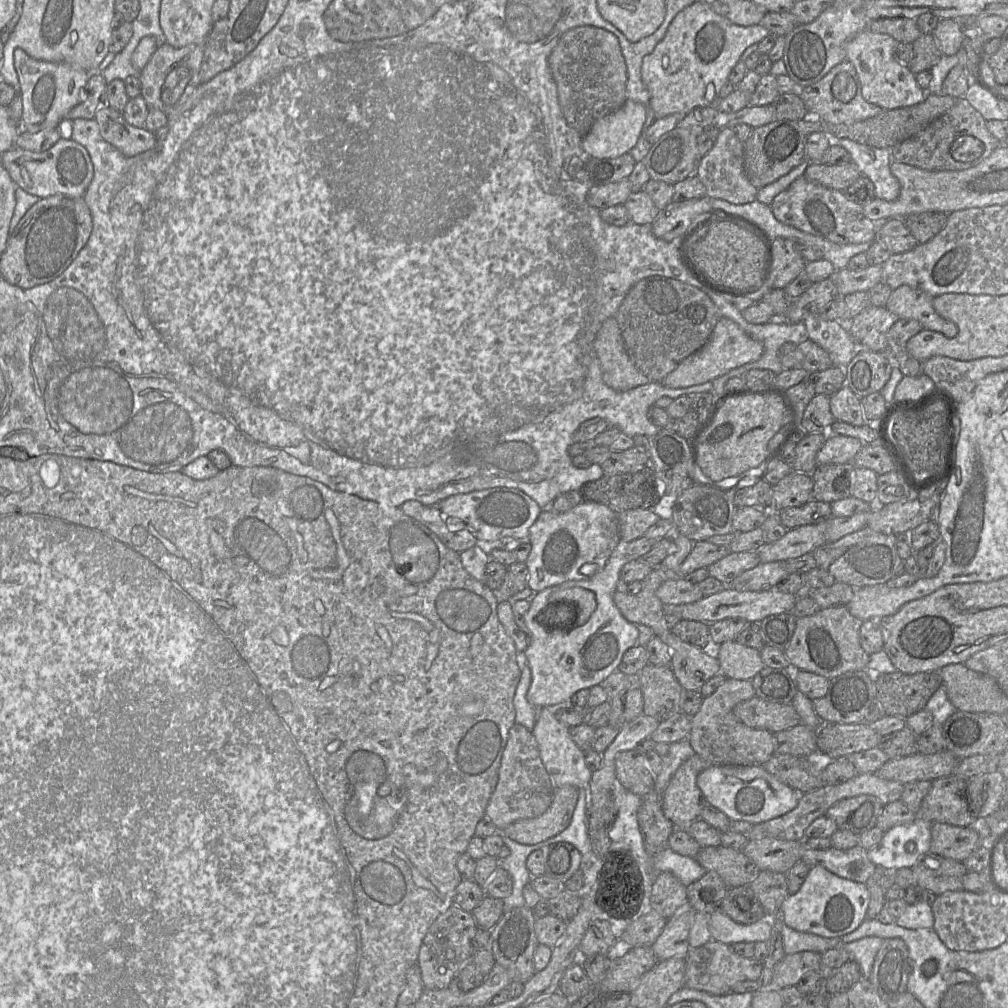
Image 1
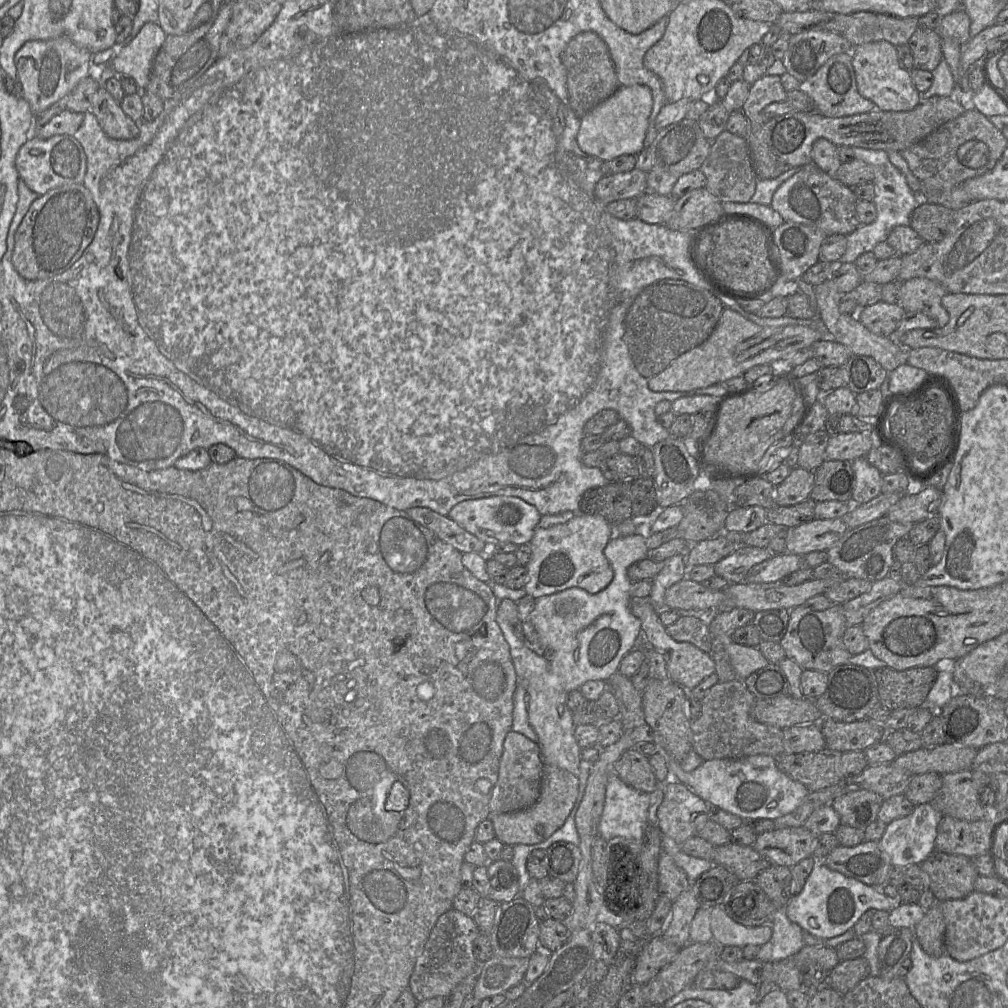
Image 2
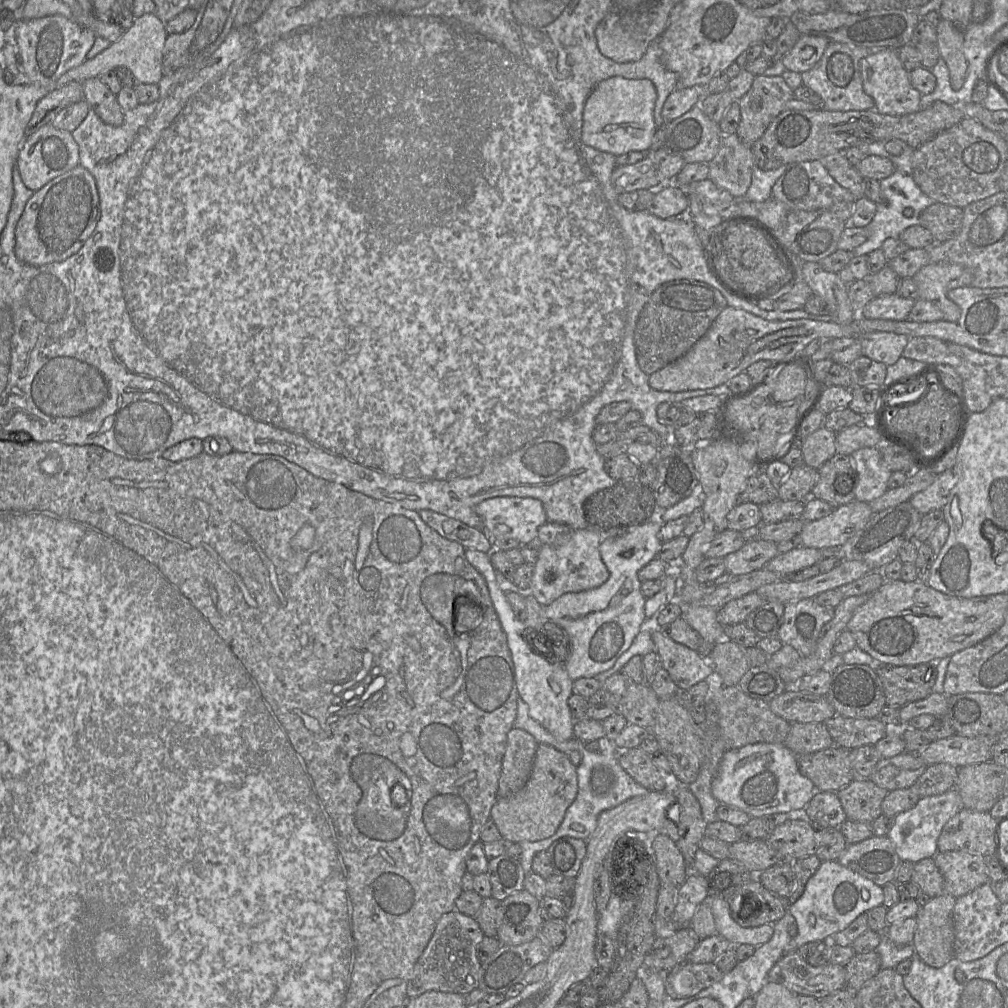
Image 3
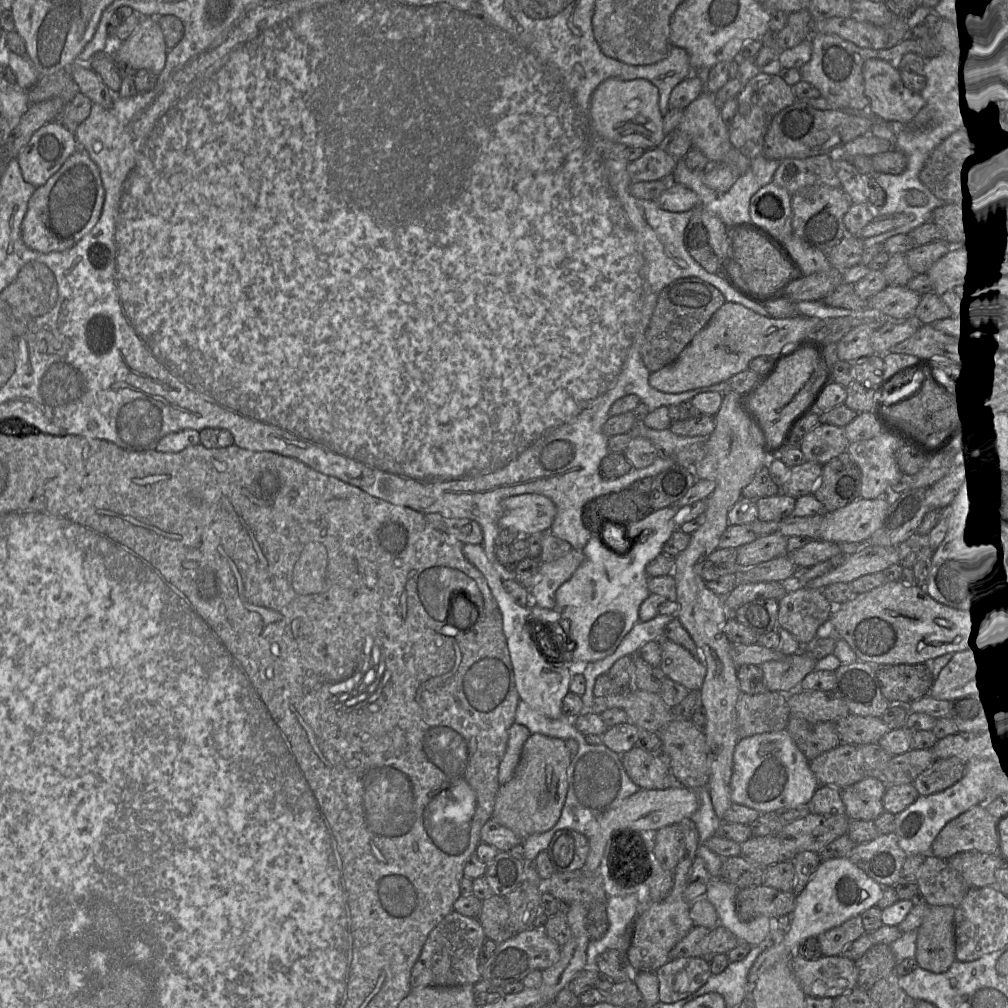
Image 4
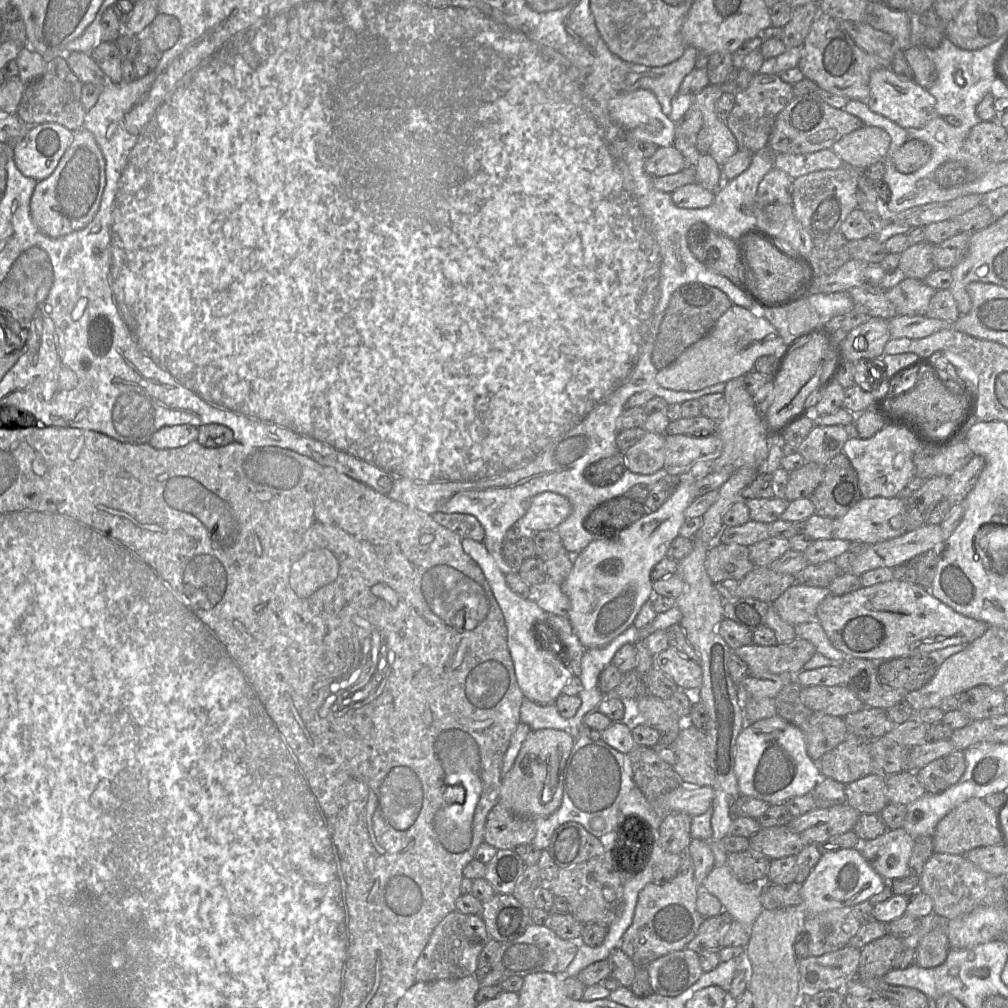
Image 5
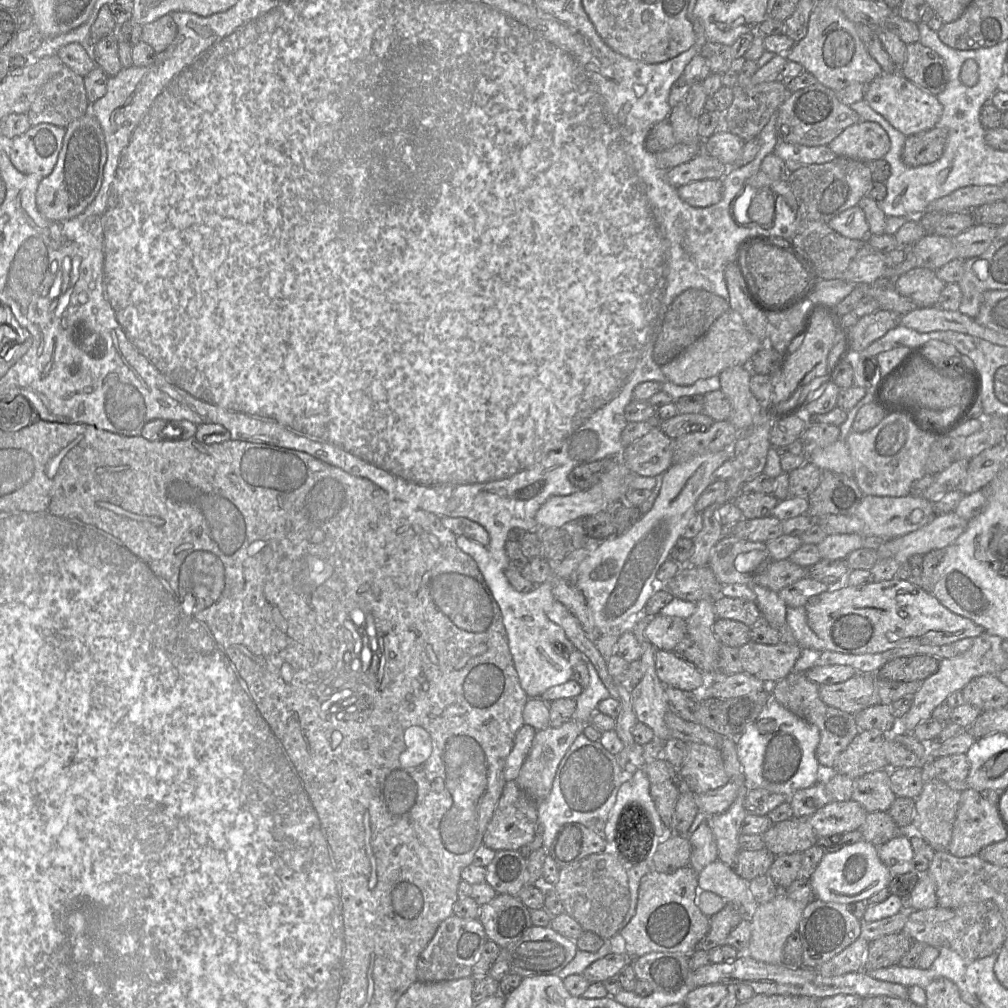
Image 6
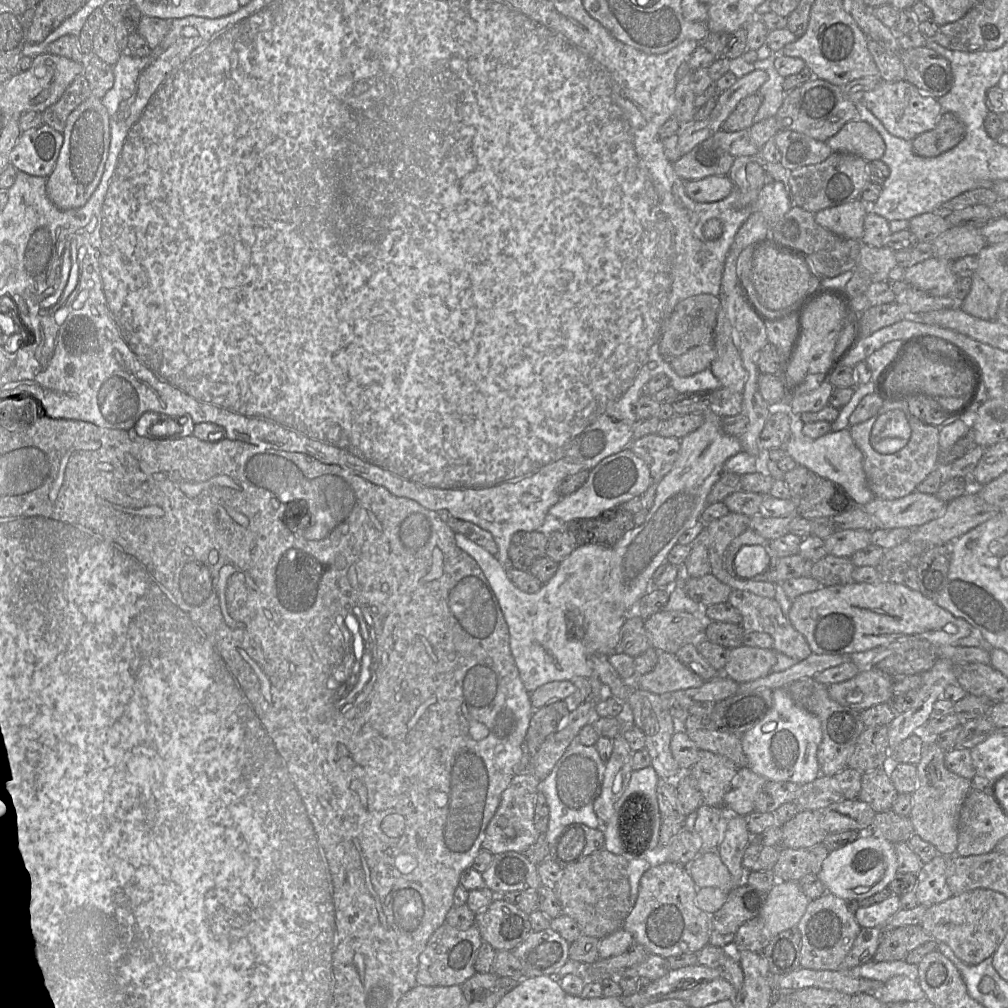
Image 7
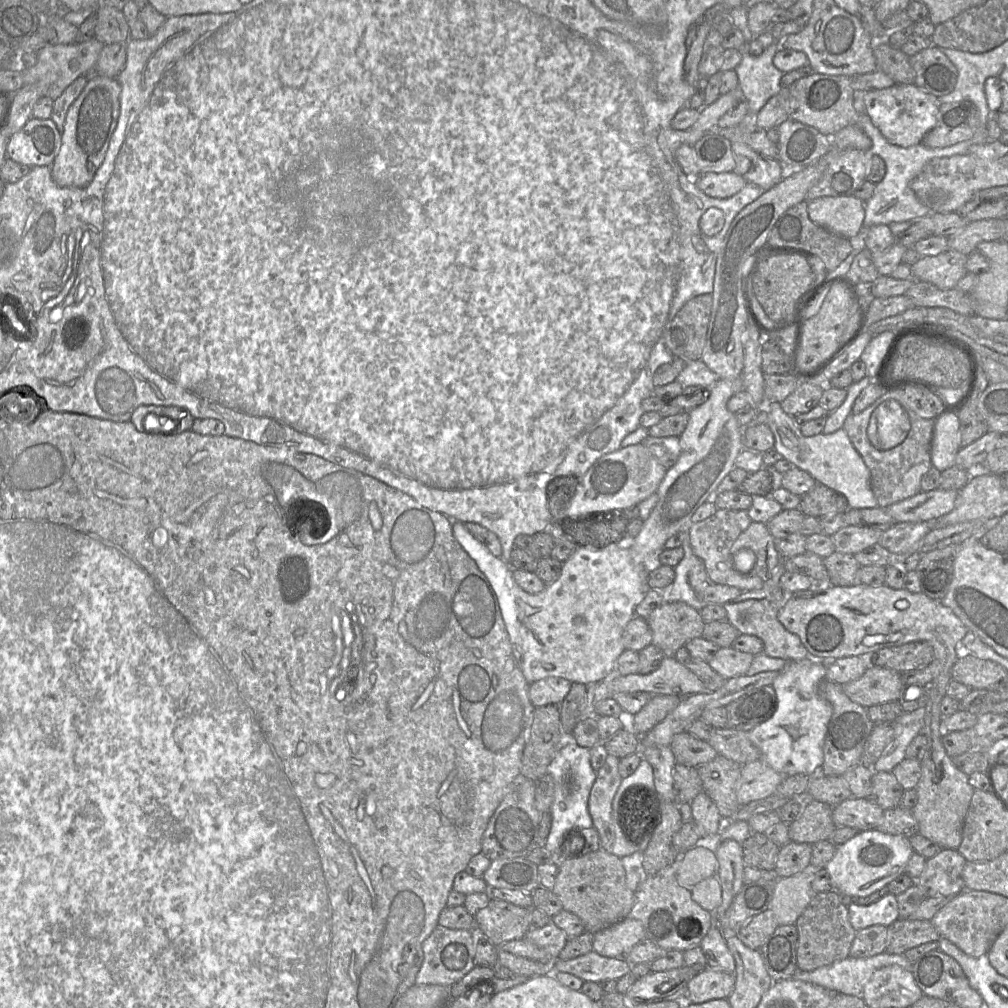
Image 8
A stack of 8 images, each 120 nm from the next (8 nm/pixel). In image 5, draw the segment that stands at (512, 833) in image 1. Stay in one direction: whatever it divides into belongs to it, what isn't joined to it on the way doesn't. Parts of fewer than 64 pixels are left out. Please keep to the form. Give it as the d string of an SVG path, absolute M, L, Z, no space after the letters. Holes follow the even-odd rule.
M531 729L512 768L502 777L499 803L521 817L537 819L554 813L562 802L564 769L574 743L565 730Z

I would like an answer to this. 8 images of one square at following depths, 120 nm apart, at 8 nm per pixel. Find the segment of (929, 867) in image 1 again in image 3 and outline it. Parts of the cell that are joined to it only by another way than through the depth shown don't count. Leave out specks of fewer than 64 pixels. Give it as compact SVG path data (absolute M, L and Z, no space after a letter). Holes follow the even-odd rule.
M938 851L933 857L944 880L944 894L959 898L990 882L987 858L966 851Z

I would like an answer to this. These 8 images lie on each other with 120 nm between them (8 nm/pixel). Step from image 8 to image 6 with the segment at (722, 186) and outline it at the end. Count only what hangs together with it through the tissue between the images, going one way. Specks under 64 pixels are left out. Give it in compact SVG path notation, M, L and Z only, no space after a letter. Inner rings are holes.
M704 179L692 181L677 188L680 198L693 207L707 207L722 198L722 180Z

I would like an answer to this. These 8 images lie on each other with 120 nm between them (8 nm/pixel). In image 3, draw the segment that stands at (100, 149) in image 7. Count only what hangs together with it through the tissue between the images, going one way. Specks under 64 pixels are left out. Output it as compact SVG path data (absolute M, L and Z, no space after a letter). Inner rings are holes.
M77 165L49 181L27 201L15 228L15 256L20 262L32 266L64 261L82 248L99 219L95 179L87 169Z

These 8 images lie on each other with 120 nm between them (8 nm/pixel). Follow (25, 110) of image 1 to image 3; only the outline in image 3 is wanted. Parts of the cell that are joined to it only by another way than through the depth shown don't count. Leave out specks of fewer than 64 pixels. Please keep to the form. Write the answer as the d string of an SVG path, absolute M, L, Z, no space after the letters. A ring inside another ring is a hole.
M62 15L18 20L15 25L15 39L23 78L29 83L53 85L60 76L86 60L86 54L93 46L95 38L93 31Z

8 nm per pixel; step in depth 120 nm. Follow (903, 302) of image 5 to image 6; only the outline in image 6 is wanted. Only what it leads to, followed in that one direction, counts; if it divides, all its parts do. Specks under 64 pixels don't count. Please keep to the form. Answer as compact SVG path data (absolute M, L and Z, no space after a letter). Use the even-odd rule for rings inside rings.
M916 267L895 278L894 284L900 294L913 300L918 307L937 305L946 285L934 270L923 267Z

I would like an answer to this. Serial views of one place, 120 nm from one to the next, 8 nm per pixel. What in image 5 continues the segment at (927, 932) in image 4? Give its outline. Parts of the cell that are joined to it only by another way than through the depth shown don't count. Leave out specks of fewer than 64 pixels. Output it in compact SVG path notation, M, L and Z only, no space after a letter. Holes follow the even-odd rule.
M946 922L935 927L919 941L917 951L917 966L935 968L945 962L950 944L946 932Z

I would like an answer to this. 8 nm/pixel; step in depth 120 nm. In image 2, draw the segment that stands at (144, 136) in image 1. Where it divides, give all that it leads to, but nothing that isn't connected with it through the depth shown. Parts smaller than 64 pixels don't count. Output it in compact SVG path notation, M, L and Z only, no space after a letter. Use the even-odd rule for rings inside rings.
M100 86L93 95L90 111L96 117L102 130L110 138L130 140L139 134L137 124L123 112L120 104L105 86Z

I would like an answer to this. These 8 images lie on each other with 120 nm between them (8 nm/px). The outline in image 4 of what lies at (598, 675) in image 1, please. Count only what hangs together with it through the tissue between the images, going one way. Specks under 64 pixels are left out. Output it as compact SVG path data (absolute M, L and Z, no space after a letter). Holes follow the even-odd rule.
M671 505L654 510L644 519L631 523L629 530L623 527L623 534L612 532L613 540L618 543L607 543L598 536L592 536L582 549L584 560L574 574L556 591L555 609L570 623L570 637L575 642L572 666L581 668L584 664L601 660L611 655L623 638L639 621L639 608L642 602L650 595L648 589L647 564L663 552L665 542L678 529L674 523L674 516L680 507Z

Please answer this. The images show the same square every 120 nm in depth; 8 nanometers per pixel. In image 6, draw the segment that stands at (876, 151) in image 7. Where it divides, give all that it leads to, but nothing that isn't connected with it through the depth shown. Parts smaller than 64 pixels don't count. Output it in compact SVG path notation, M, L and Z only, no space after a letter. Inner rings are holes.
M859 121L845 128L828 147L839 157L871 162L883 159L890 150L890 139L878 123Z

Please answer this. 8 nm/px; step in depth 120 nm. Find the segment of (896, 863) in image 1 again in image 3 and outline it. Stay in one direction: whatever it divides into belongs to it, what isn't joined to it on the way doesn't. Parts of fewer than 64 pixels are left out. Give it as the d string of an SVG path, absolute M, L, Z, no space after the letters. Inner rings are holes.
M953 787L942 794L920 797L911 809L895 815L893 826L887 836L893 842L901 861L916 863L924 858L933 858L938 852L937 839L943 826L962 808L962 799Z

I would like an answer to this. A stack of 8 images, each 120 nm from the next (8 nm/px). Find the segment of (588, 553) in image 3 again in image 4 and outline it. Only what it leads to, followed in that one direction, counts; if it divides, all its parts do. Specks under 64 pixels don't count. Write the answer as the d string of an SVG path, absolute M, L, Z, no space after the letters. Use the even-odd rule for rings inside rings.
M572 548L565 556L551 562L542 562L539 577L529 590L531 604L555 609L556 591L566 582L584 560L583 551Z

